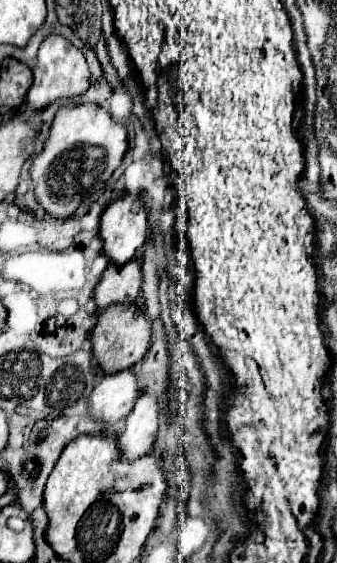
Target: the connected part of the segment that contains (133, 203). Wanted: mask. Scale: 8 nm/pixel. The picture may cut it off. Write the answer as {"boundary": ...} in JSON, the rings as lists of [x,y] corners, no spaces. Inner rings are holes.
{"boundary":[[[124,196],[112,202],[100,222],[104,254],[112,264],[126,264],[148,236],[148,210],[138,196]]]}

